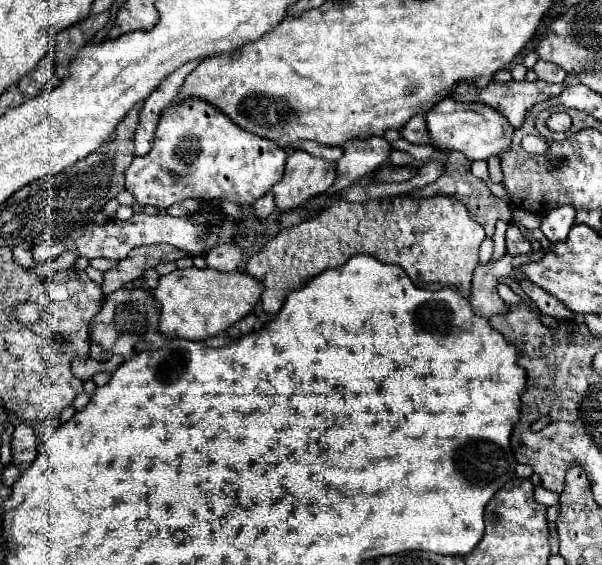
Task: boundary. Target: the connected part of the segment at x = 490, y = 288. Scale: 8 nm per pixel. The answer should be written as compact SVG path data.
M545 249L531 251L525 255L509 255L503 253L497 261L489 261L485 265L477 265L473 287L471 287L471 307L481 317L491 317L495 313L505 313L505 303L497 295L497 285L505 275L511 275L511 271L517 265L525 265L529 261L539 261L545 255Z

